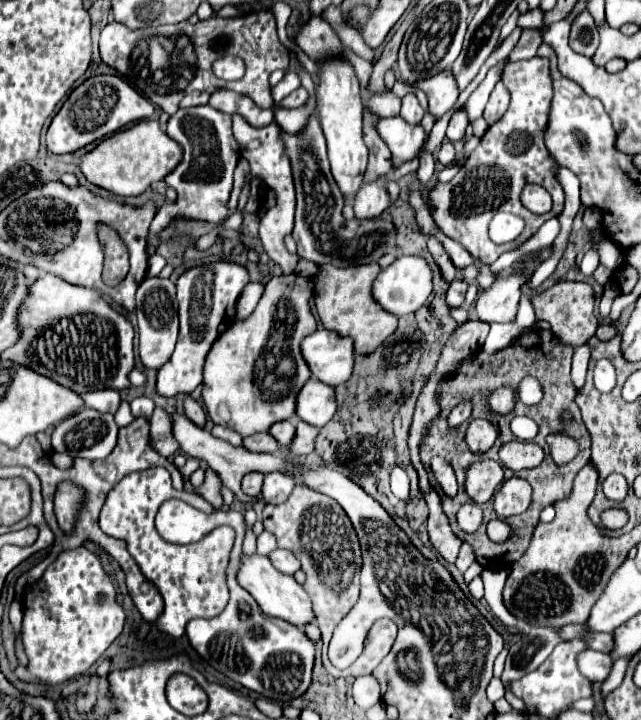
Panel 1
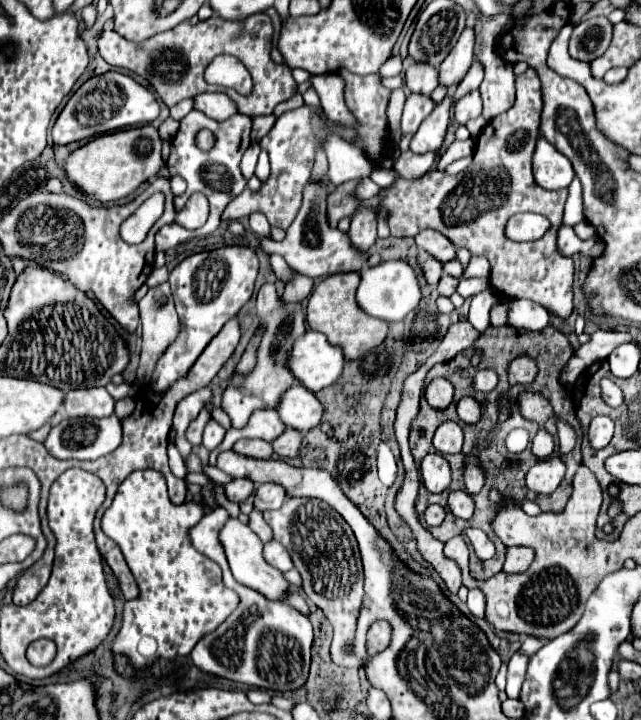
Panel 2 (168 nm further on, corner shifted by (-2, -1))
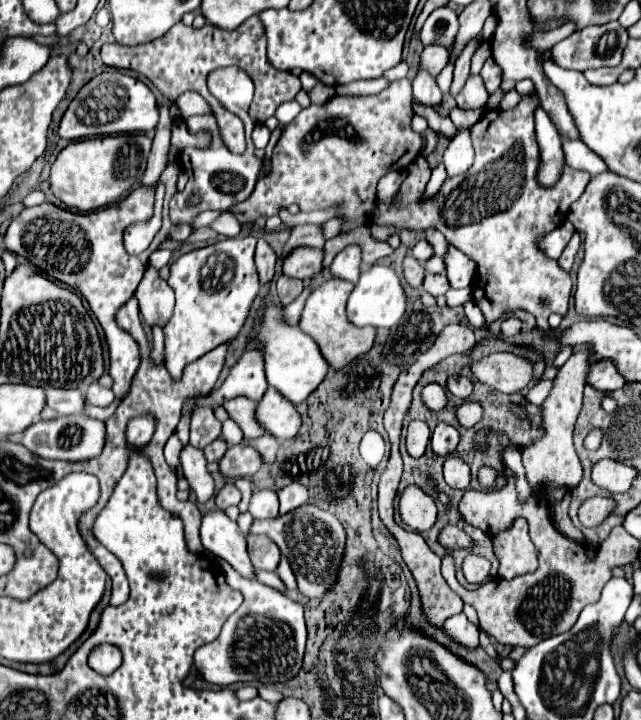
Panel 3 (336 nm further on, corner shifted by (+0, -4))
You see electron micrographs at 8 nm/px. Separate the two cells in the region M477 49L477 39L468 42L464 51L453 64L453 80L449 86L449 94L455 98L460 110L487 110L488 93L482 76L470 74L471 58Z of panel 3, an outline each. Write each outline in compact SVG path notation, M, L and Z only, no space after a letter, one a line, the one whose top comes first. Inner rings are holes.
M472 39L471 42L468 42L464 51L460 54L460 57L457 58L456 63L453 64L453 80L449 86L449 94L452 98L456 99L459 92L462 91L466 81L469 78L470 74L470 64L471 58L477 49L477 39Z
M469 75L464 88L456 96L455 101L460 110L487 110L490 95L491 93L486 90L482 76Z

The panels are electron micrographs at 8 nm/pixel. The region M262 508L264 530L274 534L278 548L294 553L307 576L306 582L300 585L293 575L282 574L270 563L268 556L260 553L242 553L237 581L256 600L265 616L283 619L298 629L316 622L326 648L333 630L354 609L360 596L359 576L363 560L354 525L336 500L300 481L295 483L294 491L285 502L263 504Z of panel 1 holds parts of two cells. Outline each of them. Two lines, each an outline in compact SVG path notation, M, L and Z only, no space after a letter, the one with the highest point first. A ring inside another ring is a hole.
M300 481L295 483L294 491L285 502L263 504L262 508L264 530L274 534L278 548L294 553L307 576L303 588L313 604L316 623L326 648L333 630L354 609L360 596L359 576L363 560L354 525L336 500L308 488Z
M242 553L241 565L237 571L237 581L256 600L265 616L283 619L298 629L303 629L307 624L316 622L313 604L303 585L298 584L293 575L282 574L276 570L268 556L260 555L260 553L253 555Z

